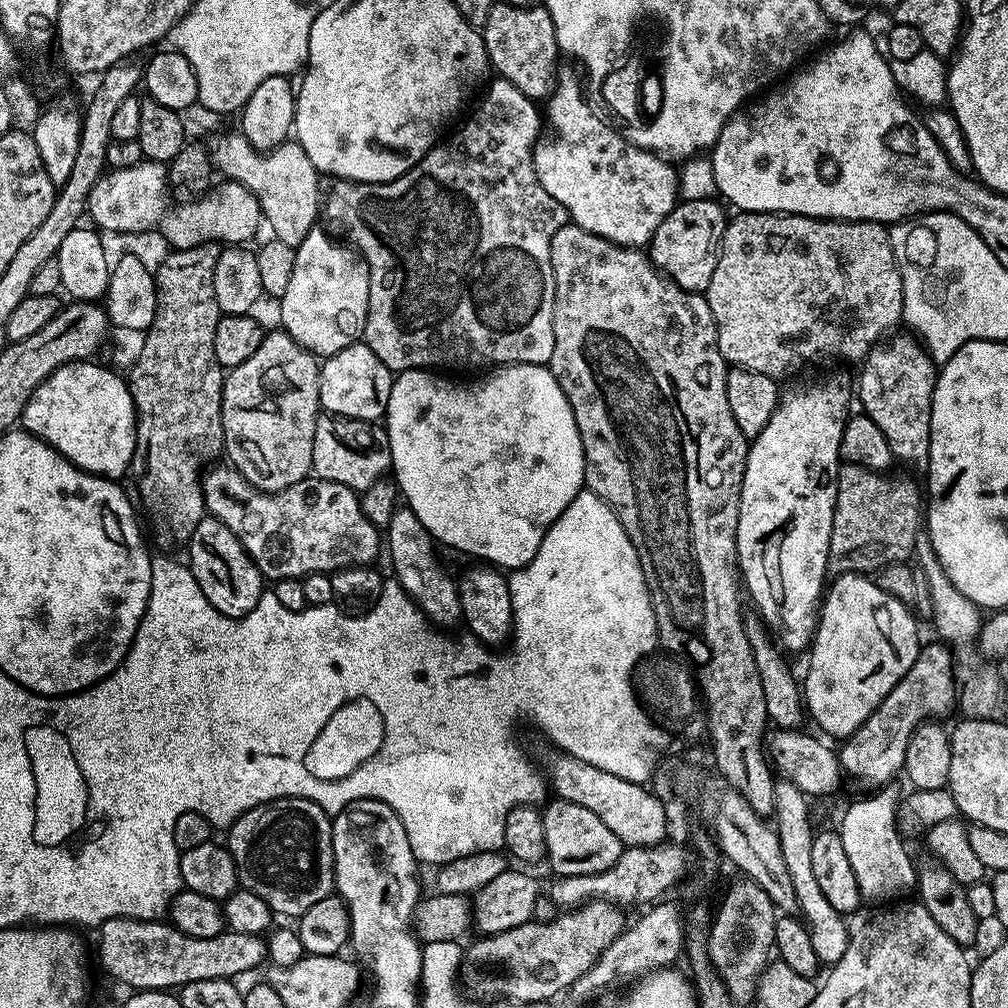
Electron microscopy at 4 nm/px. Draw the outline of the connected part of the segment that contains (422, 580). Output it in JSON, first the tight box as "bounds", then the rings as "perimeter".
{"bounds":[386,506,461,630],"perimeter":[[[407,506],[397,507],[390,518],[386,529],[386,556],[392,559],[394,579],[406,590],[406,594],[417,608],[433,625],[444,630],[452,630],[455,624],[461,623],[460,615],[460,589],[455,579],[444,573],[442,565],[436,561],[434,541],[426,526],[418,522],[418,518]]]}

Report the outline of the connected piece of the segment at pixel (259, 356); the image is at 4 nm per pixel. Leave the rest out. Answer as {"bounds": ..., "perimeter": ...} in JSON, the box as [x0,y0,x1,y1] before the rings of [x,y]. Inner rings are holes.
{"bounds":[222,330,322,492],"perimeter":[[[283,330],[275,331],[269,331],[265,335],[262,346],[258,346],[258,350],[254,350],[254,354],[250,354],[250,358],[246,358],[246,362],[242,362],[242,366],[231,369],[225,375],[224,389],[222,390],[223,455],[225,457],[228,455],[227,463],[235,468],[238,474],[242,474],[242,478],[246,478],[246,482],[251,484],[257,492],[281,492],[298,482],[309,479],[312,472],[312,455],[314,454],[314,426],[316,419],[322,414],[320,407],[320,364],[317,357],[307,352],[298,342],[294,342],[294,338],[290,338],[287,332]]]}

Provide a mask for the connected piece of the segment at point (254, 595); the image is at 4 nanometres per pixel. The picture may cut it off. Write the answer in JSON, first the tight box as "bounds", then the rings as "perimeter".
{"bounds":[186,515,266,618],"perimeter":[[[205,515],[194,526],[192,536],[186,541],[188,557],[186,563],[191,568],[196,585],[206,594],[210,606],[218,609],[223,616],[239,618],[250,614],[258,606],[260,596],[266,591],[266,578],[250,558],[248,551],[236,534],[220,520]]]}

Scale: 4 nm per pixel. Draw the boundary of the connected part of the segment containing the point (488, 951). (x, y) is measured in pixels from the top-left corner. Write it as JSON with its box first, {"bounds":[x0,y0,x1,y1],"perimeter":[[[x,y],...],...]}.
{"bounds":[459,900,626,1003],"perimeter":[[[585,900],[579,908],[561,911],[550,922],[537,924],[529,922],[518,926],[514,930],[506,930],[502,934],[493,936],[480,936],[472,945],[466,948],[463,959],[460,962],[459,979],[464,980],[464,988],[473,1001],[488,1000],[495,1001],[516,1001],[522,1003],[542,1003],[551,1001],[551,996],[559,992],[567,993],[594,962],[618,938],[624,933],[626,927],[625,913],[617,905],[605,900]]]}

